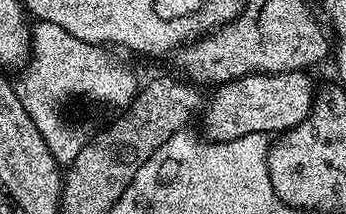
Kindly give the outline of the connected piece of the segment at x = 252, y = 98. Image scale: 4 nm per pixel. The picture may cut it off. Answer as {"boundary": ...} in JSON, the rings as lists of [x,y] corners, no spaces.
{"boundary":[[[303,71],[293,73],[250,73],[247,77],[237,77],[218,86],[215,98],[206,102],[202,110],[203,129],[206,140],[232,141],[245,135],[261,133],[278,135],[286,133],[311,114],[311,104],[315,101],[316,86],[311,86],[308,74]]]}

